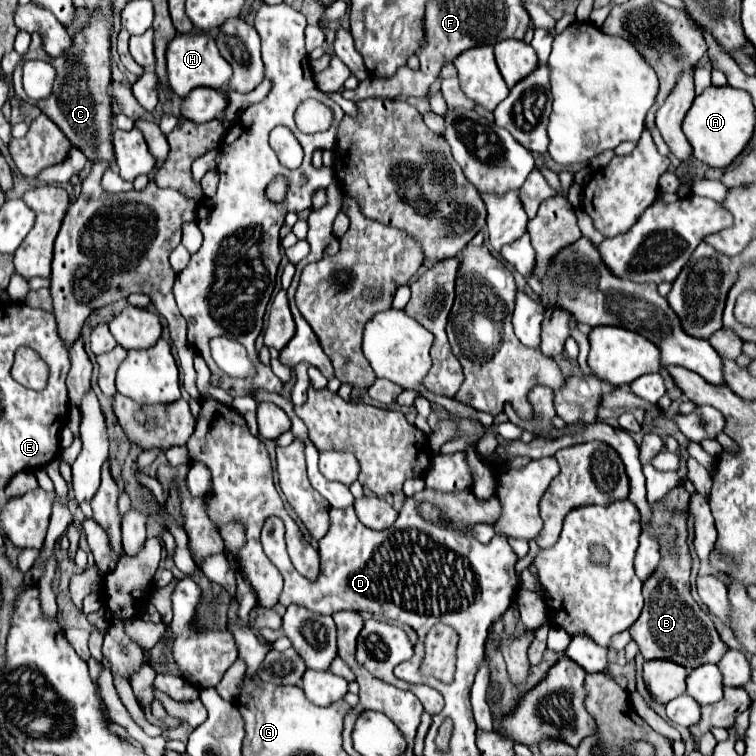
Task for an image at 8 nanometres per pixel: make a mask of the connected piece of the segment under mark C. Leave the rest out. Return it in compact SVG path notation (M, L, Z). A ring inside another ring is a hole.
M112 4L108 10L98 10L90 24L76 34L74 44L68 54L60 58L52 58L42 50L40 36L34 34L30 42L30 50L25 58L44 60L56 68L56 82L52 96L36 102L36 106L66 134L66 138L80 148L88 160L114 160L112 148L112 96L108 94L108 86L112 82L110 76L110 32L112 32Z

